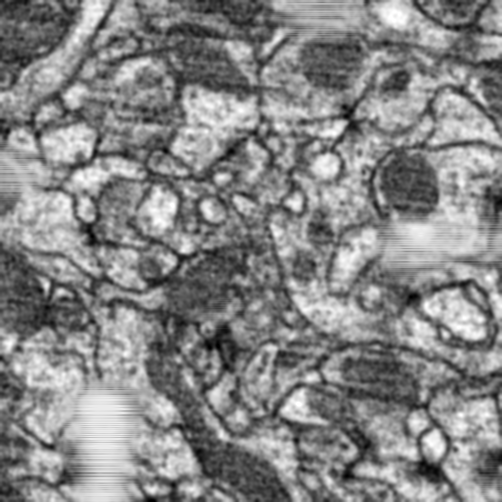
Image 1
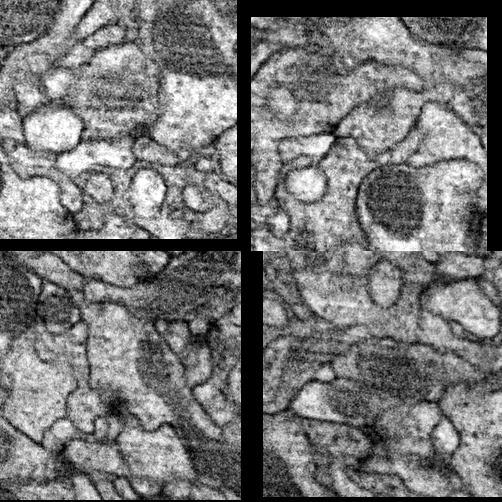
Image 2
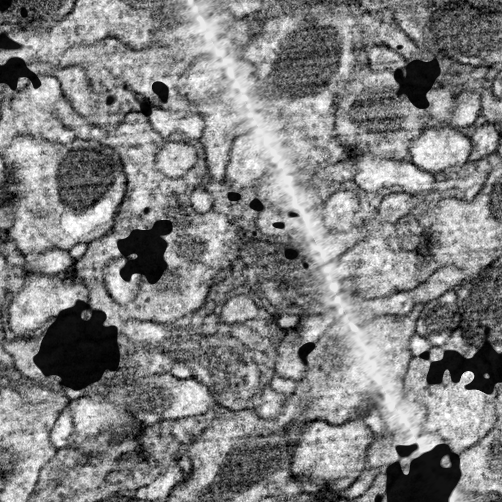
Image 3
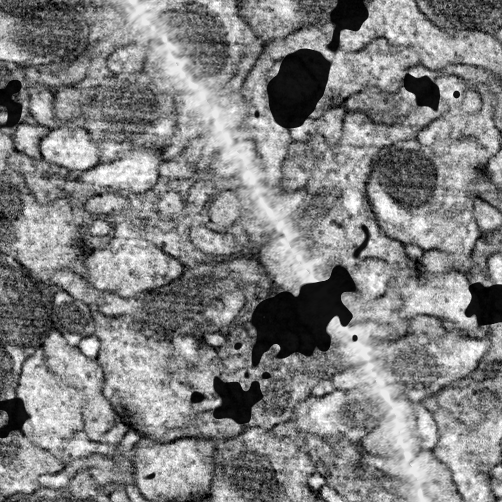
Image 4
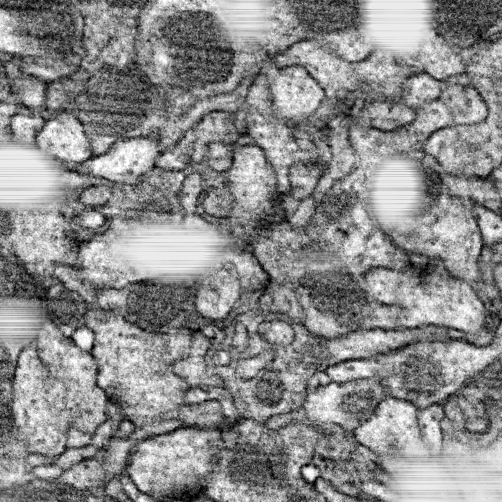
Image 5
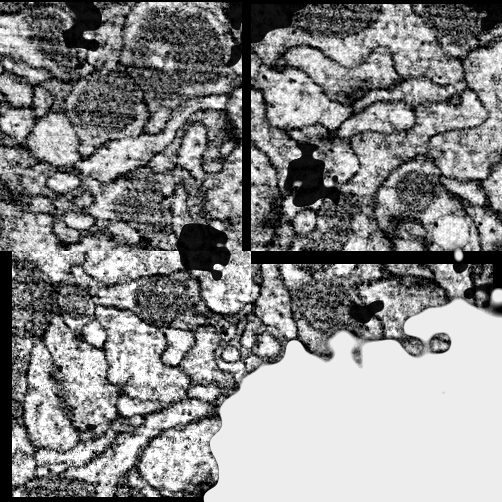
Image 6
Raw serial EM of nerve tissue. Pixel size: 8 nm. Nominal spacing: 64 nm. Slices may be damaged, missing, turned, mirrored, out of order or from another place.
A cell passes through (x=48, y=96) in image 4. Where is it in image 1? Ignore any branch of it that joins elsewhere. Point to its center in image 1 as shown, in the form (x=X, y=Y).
(x=47, y=113)

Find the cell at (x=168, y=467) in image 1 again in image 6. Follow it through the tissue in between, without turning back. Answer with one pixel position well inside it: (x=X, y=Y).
(x=194, y=459)

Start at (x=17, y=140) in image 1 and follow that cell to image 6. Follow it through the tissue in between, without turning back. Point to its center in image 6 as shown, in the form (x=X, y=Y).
(x=17, y=123)

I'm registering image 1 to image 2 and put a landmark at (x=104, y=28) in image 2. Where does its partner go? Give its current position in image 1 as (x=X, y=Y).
(x=119, y=40)

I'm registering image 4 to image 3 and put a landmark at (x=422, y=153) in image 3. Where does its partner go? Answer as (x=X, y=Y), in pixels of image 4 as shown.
(x=89, y=153)

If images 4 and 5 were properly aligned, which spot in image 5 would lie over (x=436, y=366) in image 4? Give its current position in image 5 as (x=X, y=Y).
(x=441, y=375)

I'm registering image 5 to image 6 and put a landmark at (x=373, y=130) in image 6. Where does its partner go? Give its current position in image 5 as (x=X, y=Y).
(x=373, y=127)

